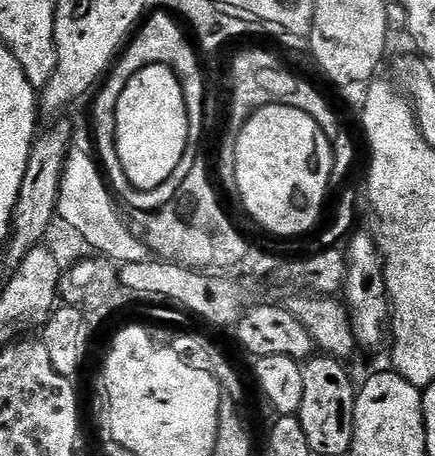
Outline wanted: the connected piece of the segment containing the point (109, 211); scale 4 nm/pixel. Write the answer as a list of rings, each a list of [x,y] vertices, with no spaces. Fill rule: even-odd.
[[[73,147],[68,151],[58,191],[58,216],[89,244],[92,251],[101,257],[107,257],[113,263],[126,266],[149,260],[150,250],[147,244],[137,234],[136,238],[128,230],[127,223],[120,218],[120,213],[116,210],[117,202],[109,190],[107,181],[104,180],[97,158],[91,152],[88,153],[83,153],[79,147]]]

